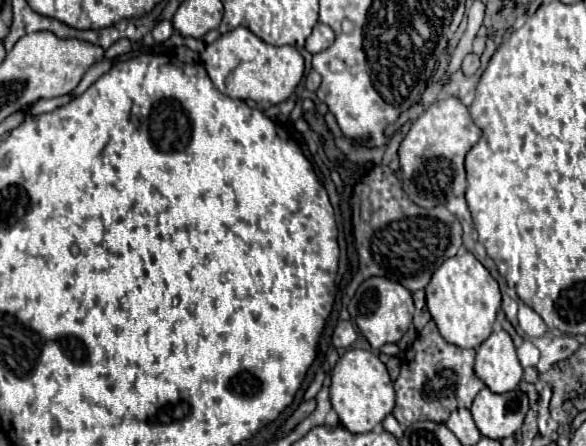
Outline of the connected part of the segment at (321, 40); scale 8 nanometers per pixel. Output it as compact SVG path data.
M316 23L310 37L306 39L306 51L320 53L320 51L328 49L332 43L334 43L334 31L324 23Z

